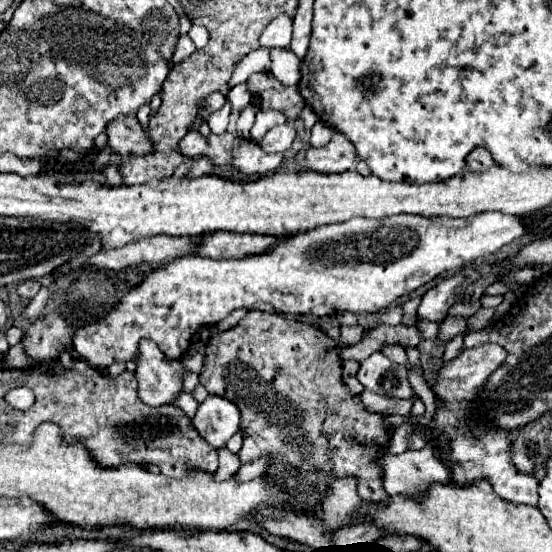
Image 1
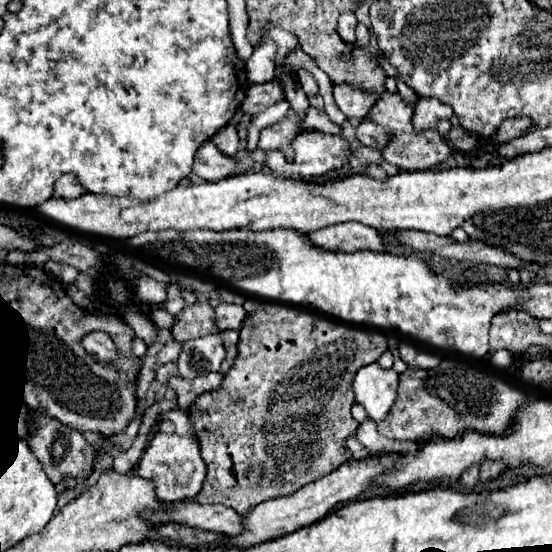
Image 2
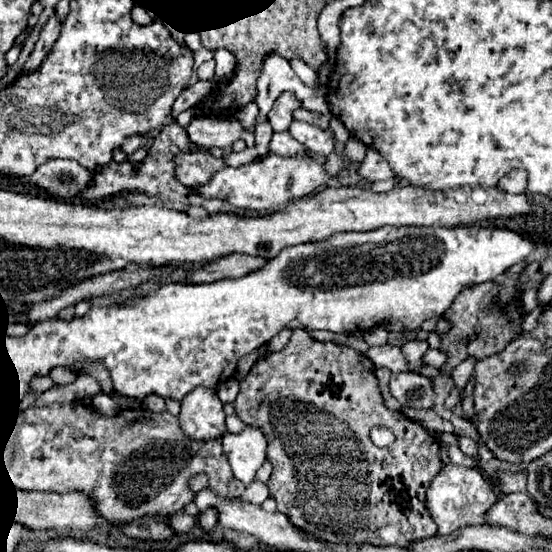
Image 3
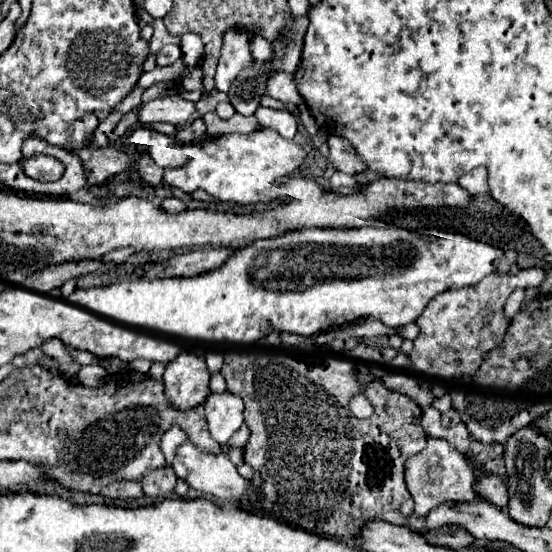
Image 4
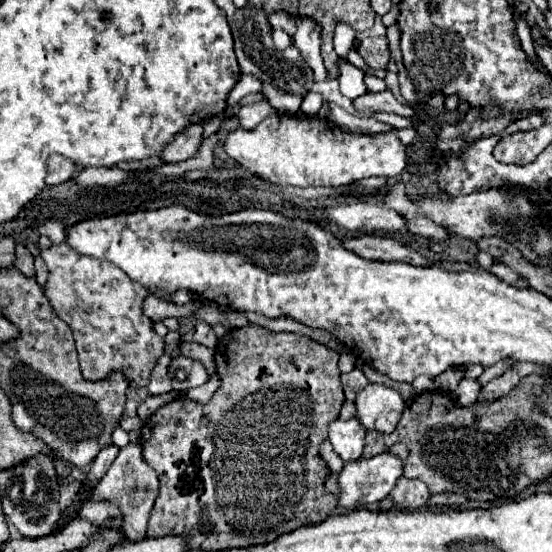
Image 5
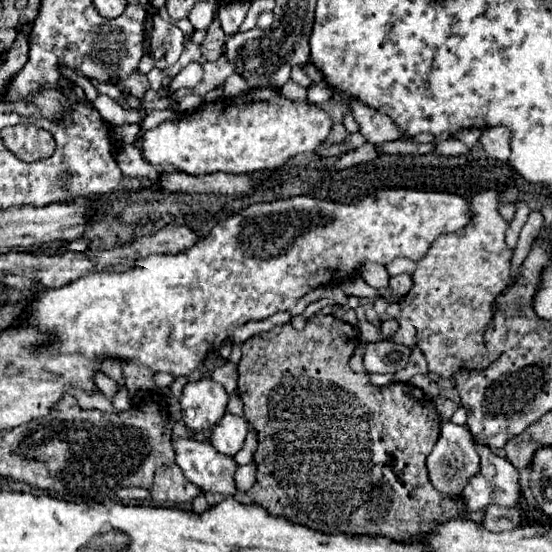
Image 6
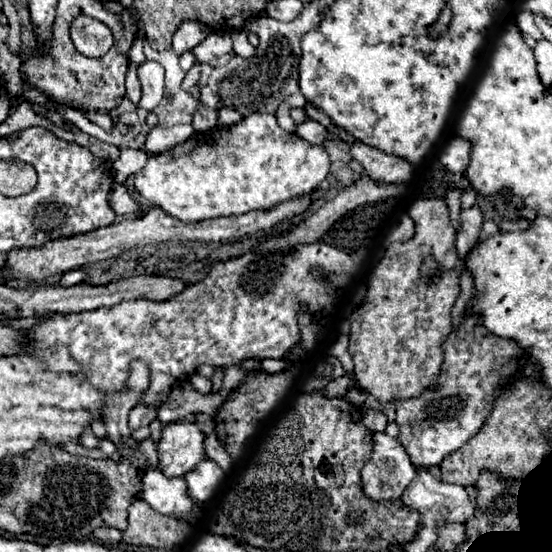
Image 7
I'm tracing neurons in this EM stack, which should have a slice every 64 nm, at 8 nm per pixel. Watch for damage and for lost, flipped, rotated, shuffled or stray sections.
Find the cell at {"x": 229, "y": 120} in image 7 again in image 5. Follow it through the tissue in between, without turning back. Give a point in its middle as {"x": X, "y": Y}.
{"x": 311, "y": 104}

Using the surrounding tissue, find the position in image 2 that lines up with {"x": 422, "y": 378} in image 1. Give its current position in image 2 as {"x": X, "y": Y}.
{"x": 162, "y": 363}

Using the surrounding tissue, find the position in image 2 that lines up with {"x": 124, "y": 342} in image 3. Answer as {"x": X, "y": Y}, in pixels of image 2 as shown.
{"x": 471, "y": 310}

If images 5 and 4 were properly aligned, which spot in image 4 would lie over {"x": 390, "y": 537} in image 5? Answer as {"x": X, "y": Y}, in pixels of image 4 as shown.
{"x": 175, "y": 526}

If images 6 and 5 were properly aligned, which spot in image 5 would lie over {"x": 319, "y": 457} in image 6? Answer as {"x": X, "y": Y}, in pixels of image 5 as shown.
{"x": 264, "y": 471}

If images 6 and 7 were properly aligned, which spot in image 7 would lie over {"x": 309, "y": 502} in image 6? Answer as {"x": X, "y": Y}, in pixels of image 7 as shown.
{"x": 244, "y": 514}

